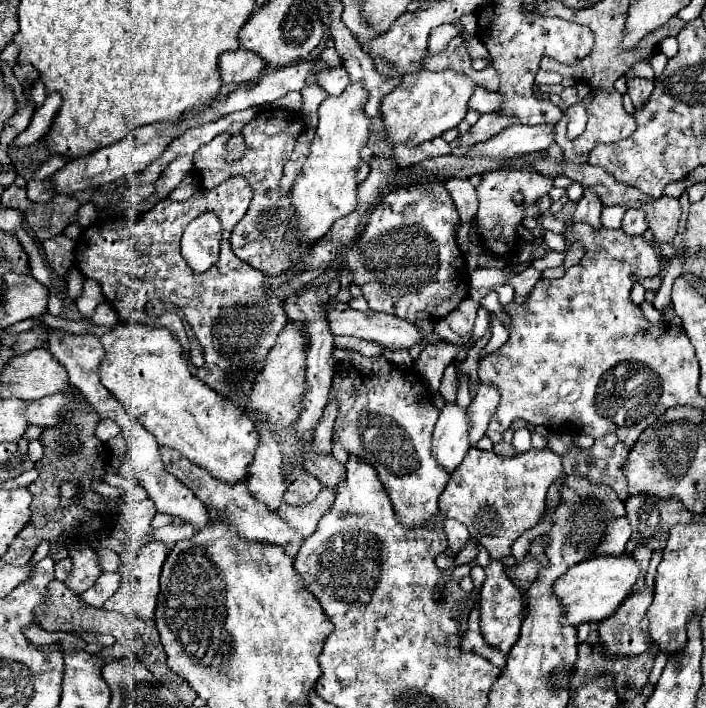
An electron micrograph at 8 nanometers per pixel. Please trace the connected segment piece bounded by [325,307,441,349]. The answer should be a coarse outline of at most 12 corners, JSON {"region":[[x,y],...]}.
{"region":[[325,309],[333,335],[409,349],[427,339],[413,323],[387,313]]}

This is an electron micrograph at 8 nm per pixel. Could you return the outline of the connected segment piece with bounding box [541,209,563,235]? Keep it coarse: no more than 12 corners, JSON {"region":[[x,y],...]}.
{"region":[[549,209],[541,217],[547,231],[563,235],[563,223]]}

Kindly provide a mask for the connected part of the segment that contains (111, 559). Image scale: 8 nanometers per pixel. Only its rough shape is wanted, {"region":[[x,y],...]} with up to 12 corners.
{"region":[[97,549],[103,571],[117,571],[119,555],[111,549]]}

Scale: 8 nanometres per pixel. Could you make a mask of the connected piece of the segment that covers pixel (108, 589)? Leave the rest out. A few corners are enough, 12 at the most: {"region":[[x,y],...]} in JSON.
{"region":[[101,573],[79,599],[99,609],[117,591],[119,573]]}

